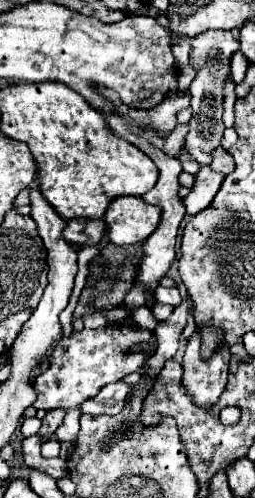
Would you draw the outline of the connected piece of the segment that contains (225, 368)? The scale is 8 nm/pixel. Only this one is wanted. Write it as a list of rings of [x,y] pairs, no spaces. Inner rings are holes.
[[[195,333],[189,343],[187,343],[187,351],[183,357],[183,389],[185,393],[189,393],[193,397],[193,403],[197,407],[203,409],[211,409],[227,383],[227,375],[229,375],[229,349],[221,349],[219,353],[215,353],[215,357],[211,361],[203,361],[199,355],[199,347],[201,347],[201,339],[199,333]]]

